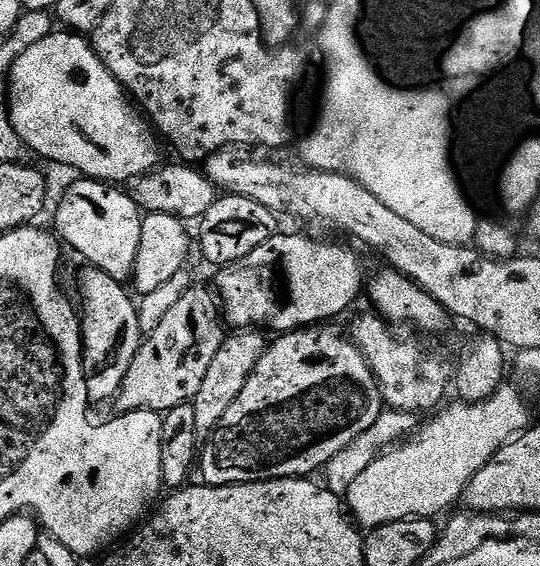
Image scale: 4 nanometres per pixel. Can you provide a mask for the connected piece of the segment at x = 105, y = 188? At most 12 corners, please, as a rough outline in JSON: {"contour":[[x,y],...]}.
{"contour":[[78,179],[53,228],[86,263],[122,283],[143,214],[129,192]]}

